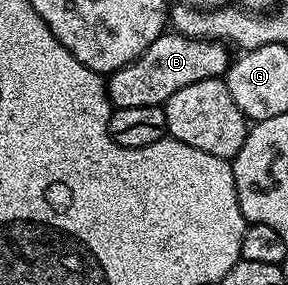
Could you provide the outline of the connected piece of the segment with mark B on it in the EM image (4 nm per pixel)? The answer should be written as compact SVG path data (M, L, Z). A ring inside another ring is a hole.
M164 33L141 53L129 65L112 71L106 80L107 97L112 108L124 107L134 109L136 105L153 105L166 103L177 89L185 89L185 85L197 85L197 81L217 79L226 76L228 67L233 62L233 55L228 44L218 39L190 39L184 35Z

